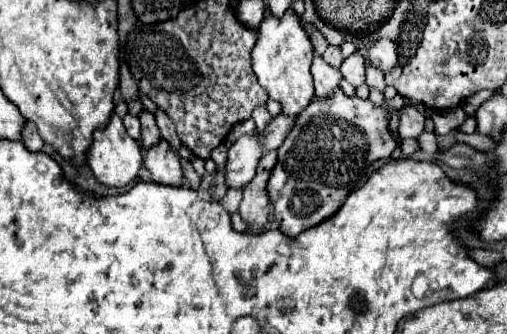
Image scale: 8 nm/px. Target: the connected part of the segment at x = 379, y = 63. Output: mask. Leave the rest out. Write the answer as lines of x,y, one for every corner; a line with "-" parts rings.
376,39
374,45
368,49
370,61
376,69
382,73
392,71
398,65
398,55
396,55
396,45
390,39

